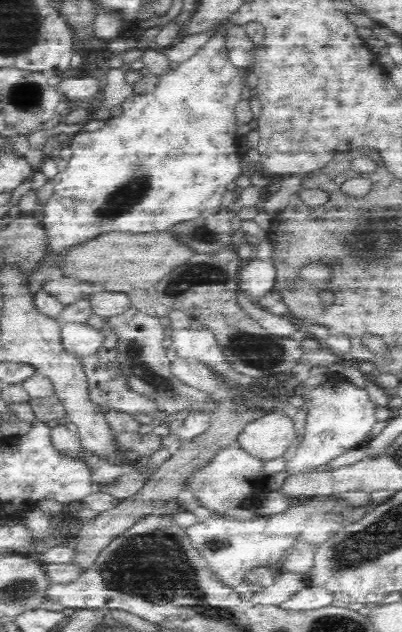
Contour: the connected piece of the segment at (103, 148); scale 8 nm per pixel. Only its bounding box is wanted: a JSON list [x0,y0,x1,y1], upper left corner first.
[42,31,246,266]

